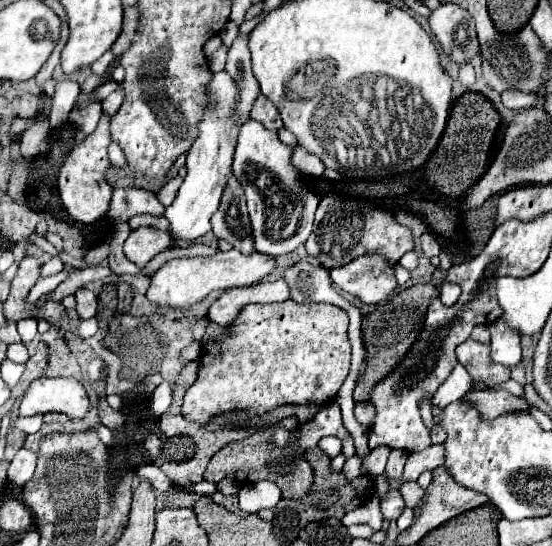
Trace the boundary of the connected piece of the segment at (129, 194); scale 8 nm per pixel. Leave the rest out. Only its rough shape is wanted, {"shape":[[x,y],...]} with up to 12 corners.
{"shape":[[113,188],[107,216],[163,216],[163,204],[143,188]]}

